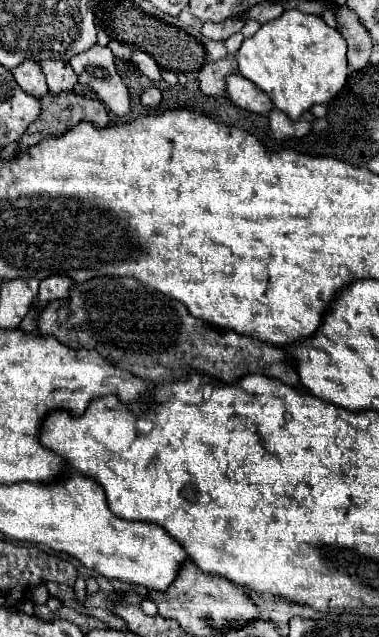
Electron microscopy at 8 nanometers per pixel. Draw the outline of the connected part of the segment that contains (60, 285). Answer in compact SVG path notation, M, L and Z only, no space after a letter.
M56 275L56 277L48 277L40 283L40 293L38 293L38 307L42 307L42 303L60 299L66 301L70 295L70 287L72 287L72 279L66 279L64 275Z

